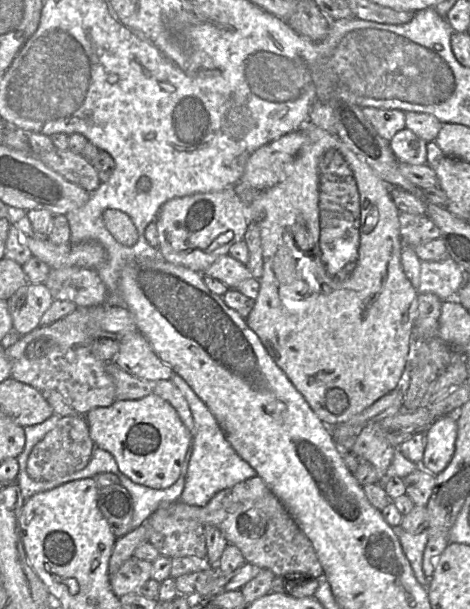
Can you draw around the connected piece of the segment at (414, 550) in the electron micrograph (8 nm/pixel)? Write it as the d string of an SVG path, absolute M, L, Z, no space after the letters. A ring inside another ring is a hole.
M401 525L392 527L397 535L401 548L408 559L417 581L427 587L428 578L422 570L423 552L428 540L427 528L420 534L410 534L402 529Z

